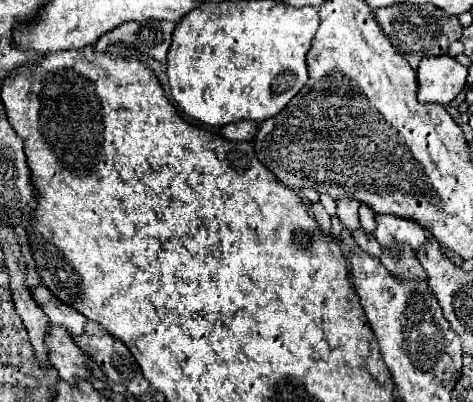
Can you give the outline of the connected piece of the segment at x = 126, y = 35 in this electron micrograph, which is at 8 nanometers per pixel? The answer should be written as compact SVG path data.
M128 21L124 25L118 25L104 37L100 37L100 41L94 43L94 49L100 53L106 53L110 45L122 43L122 45L138 49L140 53L156 61L166 61L166 53L170 47L173 31L172 21Z

